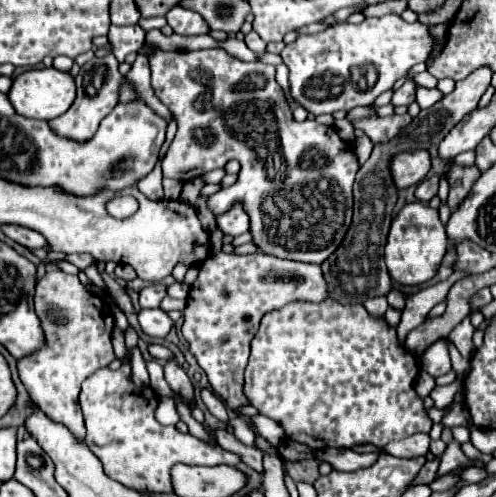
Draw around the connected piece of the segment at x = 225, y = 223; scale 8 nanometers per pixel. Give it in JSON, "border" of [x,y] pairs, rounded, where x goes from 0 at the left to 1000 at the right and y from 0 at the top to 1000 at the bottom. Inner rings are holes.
{"border":[[[474,408],[462,425],[438,433],[433,445],[438,445],[438,457],[454,473],[466,473],[466,477],[478,477],[478,473],[490,473],[502,465],[502,437],[482,408]]]}

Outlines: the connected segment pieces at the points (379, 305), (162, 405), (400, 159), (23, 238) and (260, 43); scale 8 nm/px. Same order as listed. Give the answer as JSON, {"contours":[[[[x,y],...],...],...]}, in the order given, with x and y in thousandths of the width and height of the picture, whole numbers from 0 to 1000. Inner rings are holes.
{"contours":[[[[752,598],[734,608],[734,616],[756,638],[770,638],[776,634],[782,620],[780,598]]],[[[325,803],[313,839],[317,839],[317,847],[325,855],[353,855],[361,847],[361,835],[357,835],[357,823],[353,823],[349,803]]],[[[857,300],[808,304],[784,328],[784,340],[792,348],[792,368],[800,372],[800,380],[821,380],[829,372],[849,368],[861,352],[865,336],[869,336],[865,308]]],[[[6,453],[6,469],[10,469],[18,481],[26,481],[26,485],[34,485],[38,493],[58,497],[58,501],[95,497],[95,481],[91,481],[83,469],[67,465],[67,461],[50,461],[50,457],[34,457],[34,453]]],[[[506,62],[502,70],[494,70],[494,87],[498,87],[498,95],[502,95],[506,103],[514,103],[514,107],[530,107],[530,103],[534,103],[534,82],[530,82],[514,62]]]]}

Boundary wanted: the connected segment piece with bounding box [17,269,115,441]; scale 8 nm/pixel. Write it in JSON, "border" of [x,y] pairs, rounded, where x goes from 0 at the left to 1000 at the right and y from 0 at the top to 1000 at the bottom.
{"border":[[[123,541],[95,545],[91,557],[75,565],[67,606],[95,690],[75,710],[34,726],[38,759],[63,803],[95,839],[123,847],[123,855],[131,855],[159,887],[171,887],[171,855],[155,807],[163,771],[232,722],[224,694],[228,634],[216,618],[220,610],[175,590],[155,553],[139,553]]]}

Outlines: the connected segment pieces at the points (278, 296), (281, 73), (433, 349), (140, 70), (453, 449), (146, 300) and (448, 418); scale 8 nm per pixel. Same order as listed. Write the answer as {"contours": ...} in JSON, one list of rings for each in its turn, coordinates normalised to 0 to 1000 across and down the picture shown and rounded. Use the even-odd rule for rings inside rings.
{"contours":[[[[442,505],[409,525],[405,549],[385,573],[365,670],[381,690],[381,706],[415,751],[431,791],[454,807],[458,819],[474,823],[498,815],[490,795],[492,744],[502,720],[502,690],[518,670],[526,638],[587,606],[643,610],[659,598],[663,581],[643,533],[558,521],[526,505],[506,513]]],[[[571,127],[558,131],[558,167],[567,171],[567,177],[575,183],[575,193],[583,195],[583,207],[587,207],[587,191],[583,181],[583,141]]],[[[881,682],[865,702],[857,702],[853,710],[853,742],[869,755],[869,759],[885,759],[909,746],[909,722],[905,722],[905,702],[901,702],[901,686],[897,682]]],[[[276,111],[272,127],[264,131],[264,139],[260,139],[260,147],[256,147],[252,155],[272,171],[276,187],[288,195],[288,203],[292,203],[300,215],[304,215],[317,231],[325,231],[337,247],[345,247],[349,231],[345,231],[341,219],[308,191],[308,179],[304,179],[304,171],[300,171],[304,147],[300,147],[300,123],[296,123],[292,111]]],[[[913,887],[913,891],[901,895],[901,903],[897,903],[897,911],[893,911],[889,928],[885,928],[881,960],[893,960],[897,952],[905,952],[909,944],[917,944],[921,936],[942,936],[942,940],[950,940],[950,928],[929,911],[925,895]]],[[[304,569],[280,586],[280,614],[284,614],[284,622],[317,622],[333,594],[337,594],[333,573]]],[[[913,815],[909,827],[893,839],[889,847],[897,859],[917,859],[917,855],[938,855],[946,859],[950,855],[950,839],[946,839],[946,827],[938,823],[938,815]]]]}

